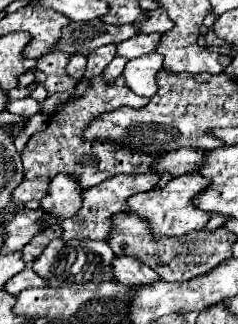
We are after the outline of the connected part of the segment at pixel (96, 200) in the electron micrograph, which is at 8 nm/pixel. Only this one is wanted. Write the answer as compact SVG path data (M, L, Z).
M143 173L143 175L115 175L111 179L105 179L103 183L85 189L83 191L83 207L69 219L61 221L63 227L63 239L77 239L77 241L107 241L113 229L111 217L117 213L129 213L127 199L135 193L151 191L159 181L159 173Z

